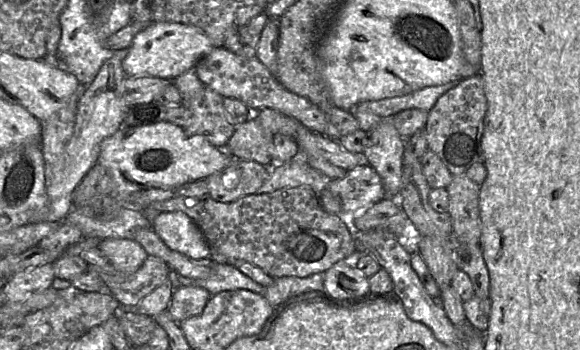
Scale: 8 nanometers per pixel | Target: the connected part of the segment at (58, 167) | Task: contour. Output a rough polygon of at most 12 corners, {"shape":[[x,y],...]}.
{"shape":[[115,50],[78,102],[73,134],[44,165],[47,203],[30,223],[61,223],[101,143],[124,127]]}

